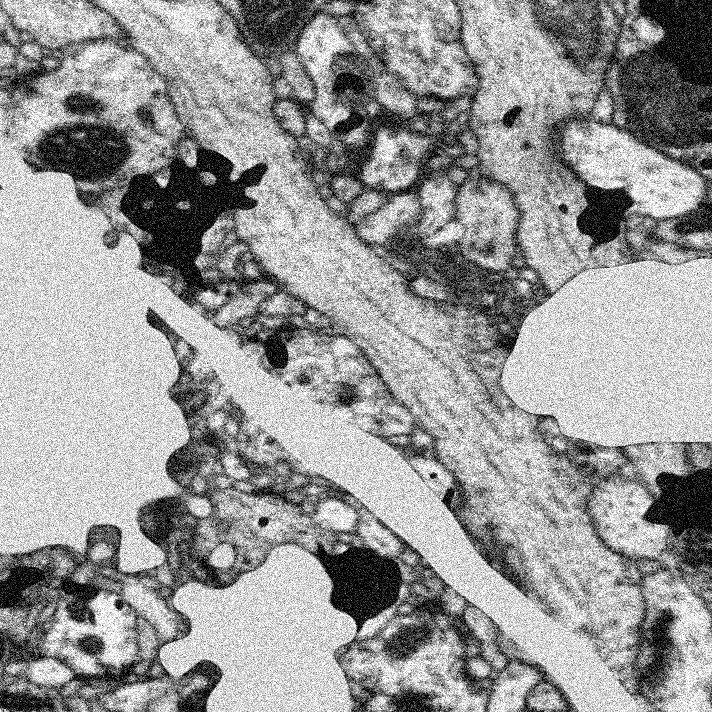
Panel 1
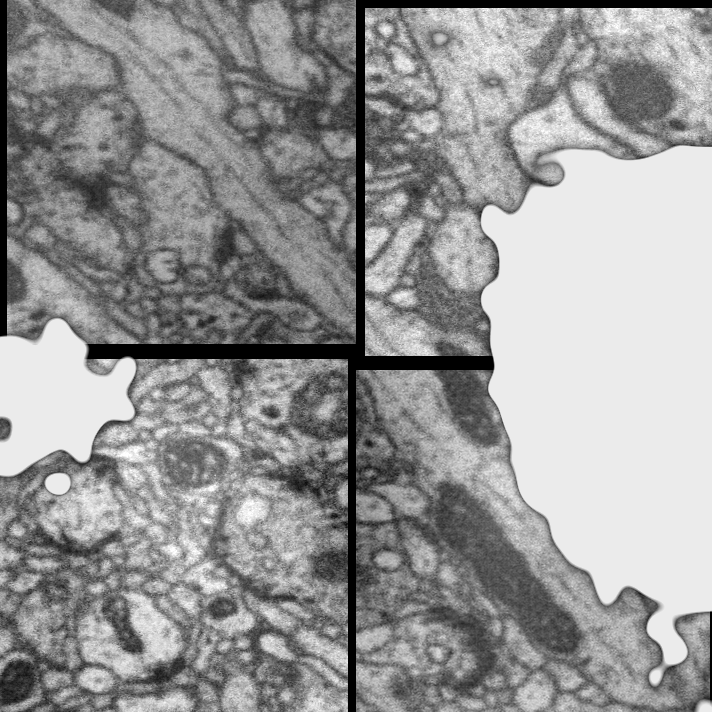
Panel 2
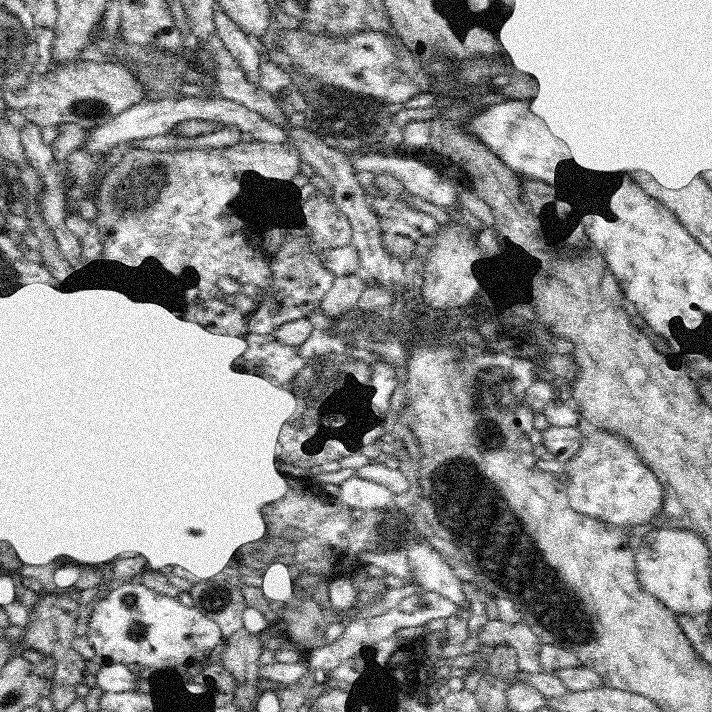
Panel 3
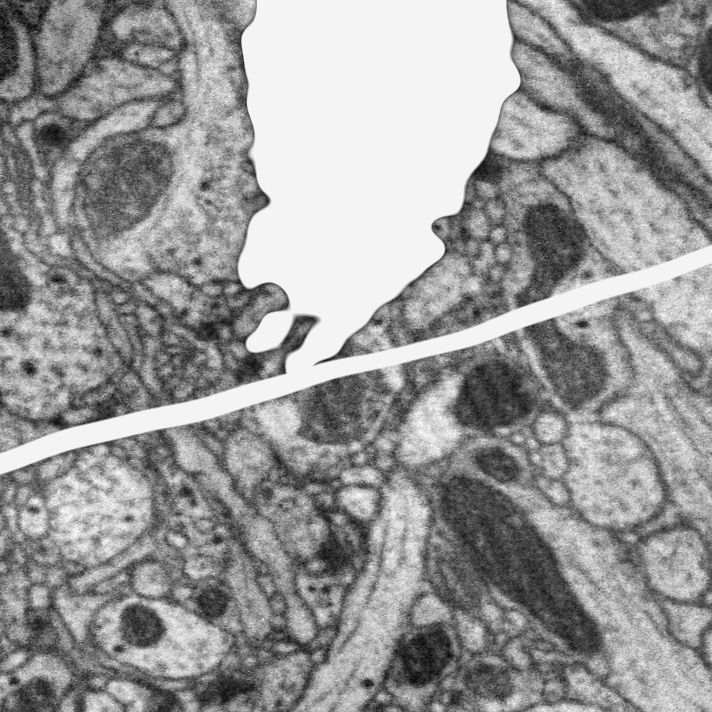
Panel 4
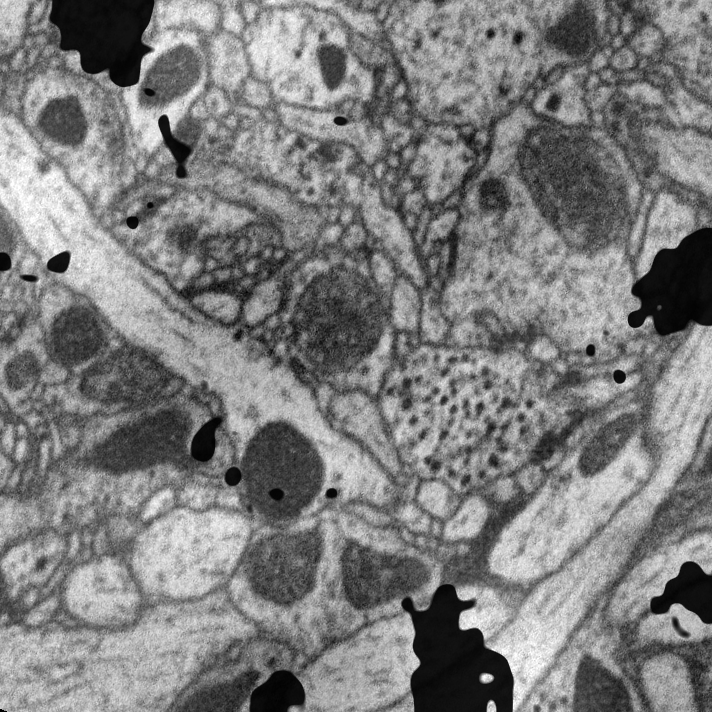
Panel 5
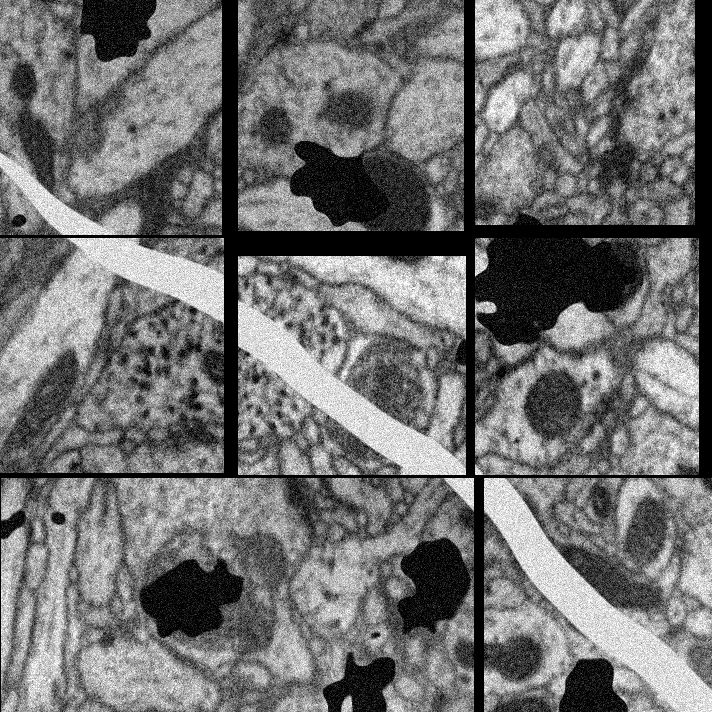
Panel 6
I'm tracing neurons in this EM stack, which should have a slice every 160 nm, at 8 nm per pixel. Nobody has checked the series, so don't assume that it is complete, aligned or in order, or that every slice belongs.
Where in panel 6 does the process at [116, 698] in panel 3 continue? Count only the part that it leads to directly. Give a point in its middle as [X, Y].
[704, 622]

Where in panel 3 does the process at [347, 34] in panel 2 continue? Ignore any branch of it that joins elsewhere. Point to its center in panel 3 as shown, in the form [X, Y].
[340, 1]

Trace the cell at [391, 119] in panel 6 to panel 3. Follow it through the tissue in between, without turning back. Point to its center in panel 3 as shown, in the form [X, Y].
[606, 480]

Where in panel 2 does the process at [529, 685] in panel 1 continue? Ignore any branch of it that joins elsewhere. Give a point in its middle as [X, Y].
[535, 695]

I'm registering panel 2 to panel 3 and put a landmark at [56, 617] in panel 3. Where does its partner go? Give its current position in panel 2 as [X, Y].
[48, 620]

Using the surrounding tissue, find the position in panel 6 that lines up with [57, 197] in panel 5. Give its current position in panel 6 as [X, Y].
[680, 406]

